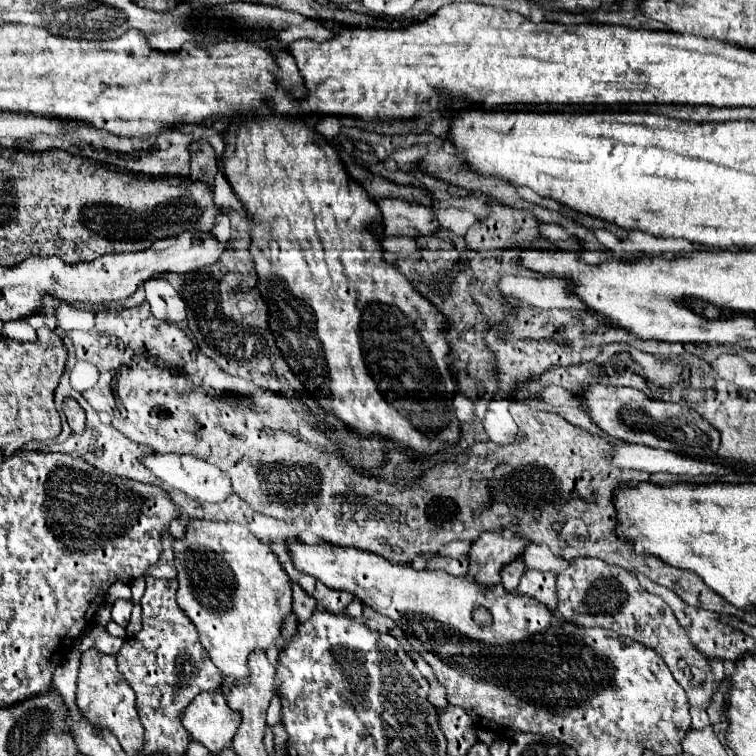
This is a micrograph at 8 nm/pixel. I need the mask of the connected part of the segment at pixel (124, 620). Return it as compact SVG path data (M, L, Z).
M115 600L113 608L111 608L111 620L115 620L119 626L127 626L131 608L133 608L131 600Z

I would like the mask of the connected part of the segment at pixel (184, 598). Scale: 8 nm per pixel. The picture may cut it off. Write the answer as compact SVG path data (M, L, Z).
M189 520L189 528L183 538L175 538L171 548L179 582L179 608L195 624L203 648L209 652L221 674L233 676L235 684L245 682L249 676L247 654L253 650L267 650L271 644L277 644L283 618L291 614L291 582L287 572L269 546L261 544L245 526L233 522Z

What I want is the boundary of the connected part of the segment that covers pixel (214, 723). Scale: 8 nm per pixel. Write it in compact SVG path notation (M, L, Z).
M201 692L185 710L185 728L191 738L207 746L213 754L231 746L241 724L241 714L231 710L223 692Z

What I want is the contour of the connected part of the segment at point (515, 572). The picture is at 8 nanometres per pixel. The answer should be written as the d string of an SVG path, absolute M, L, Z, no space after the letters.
M517 558L517 560L511 562L509 566L505 566L505 570L501 570L501 580L503 580L505 590L513 592L513 590L519 586L519 580L521 580L521 576L523 576L525 570L527 570L527 568L525 568L525 562L523 562L521 558Z

